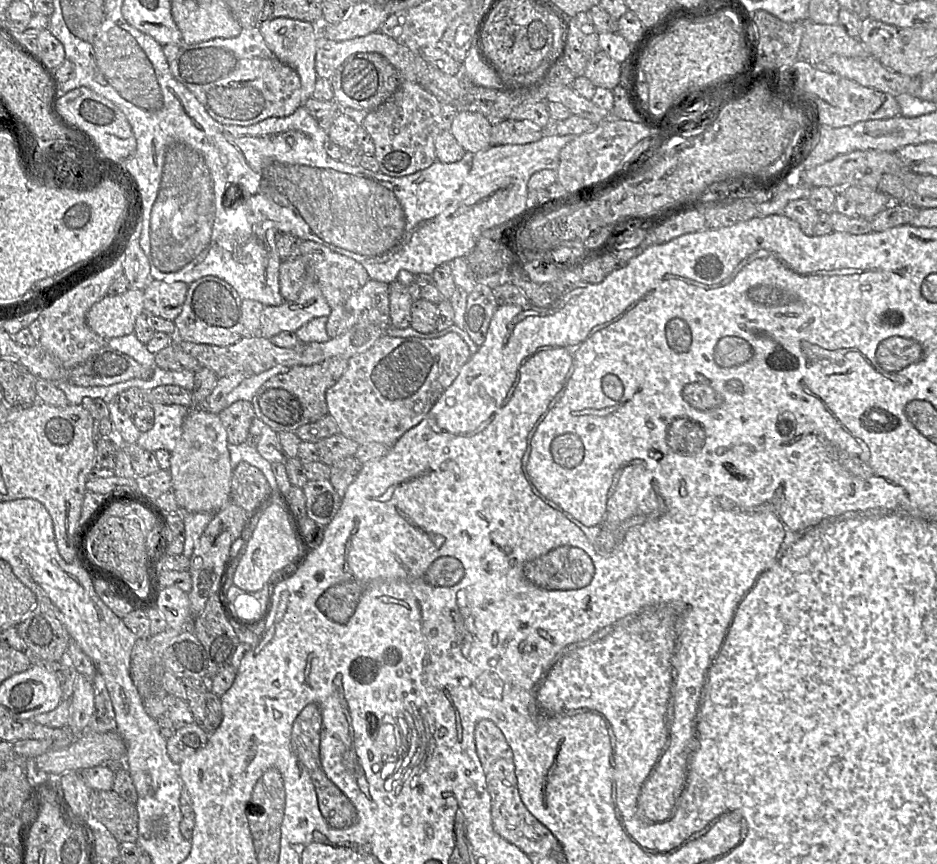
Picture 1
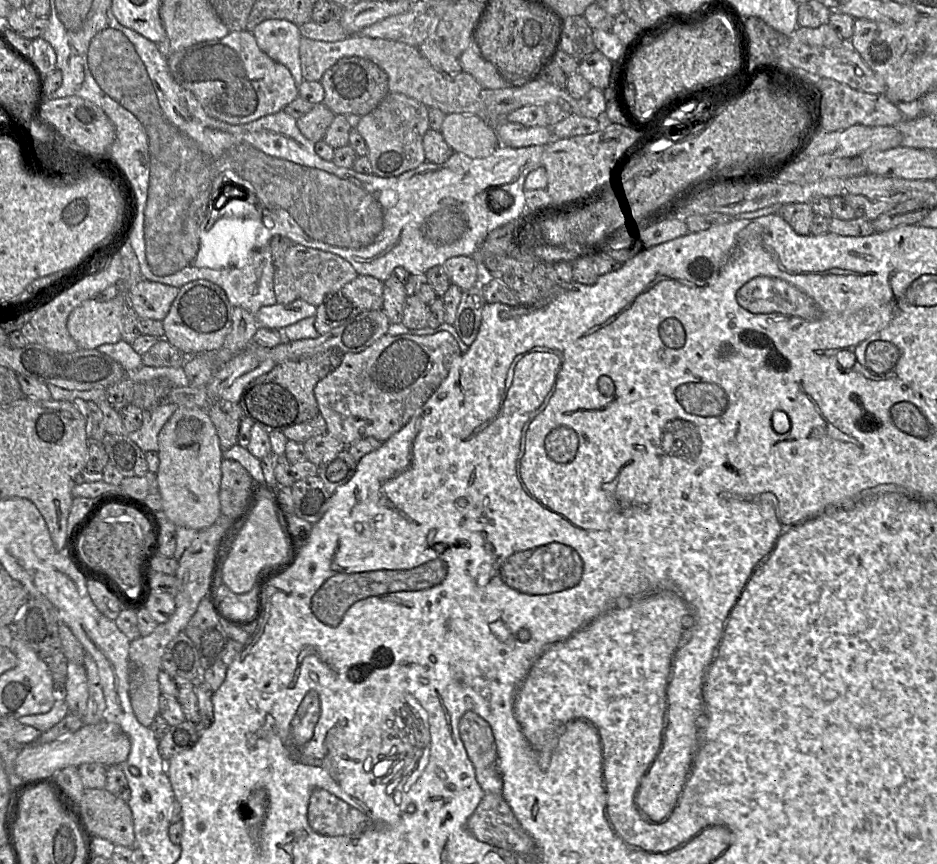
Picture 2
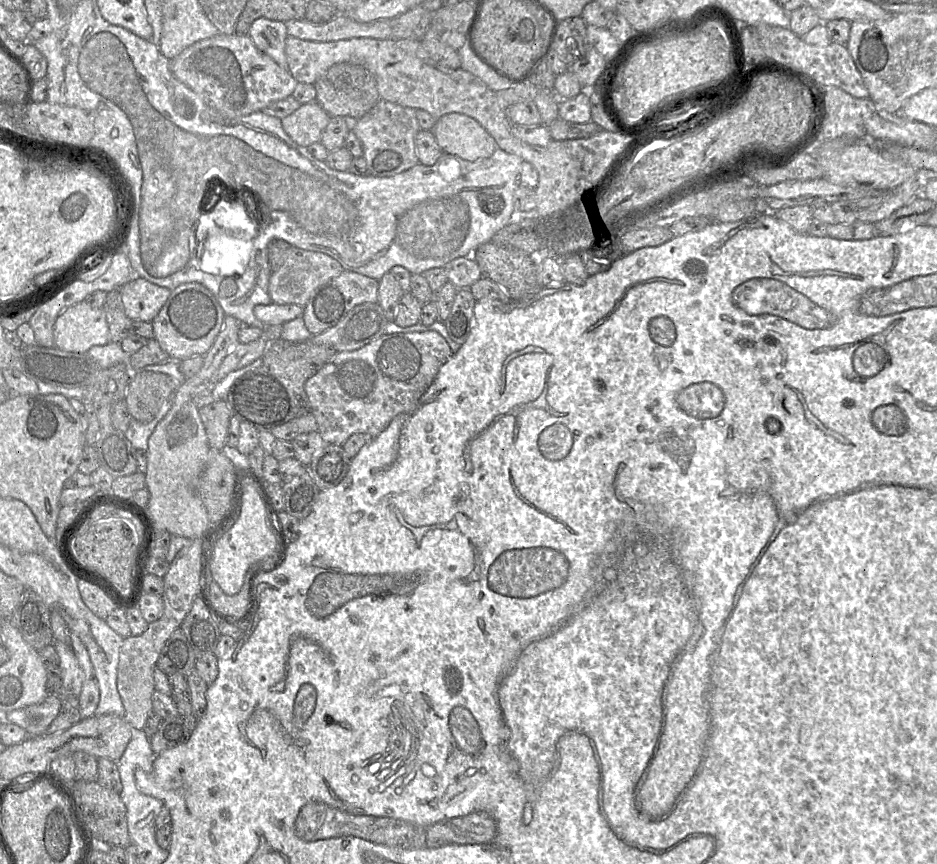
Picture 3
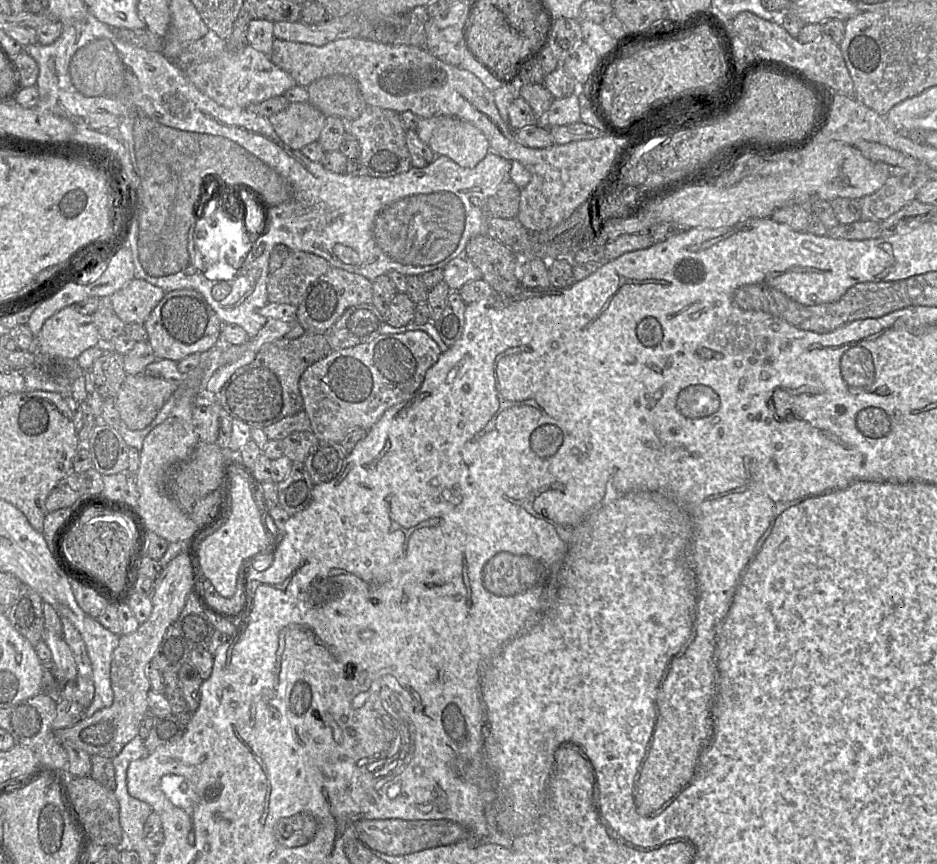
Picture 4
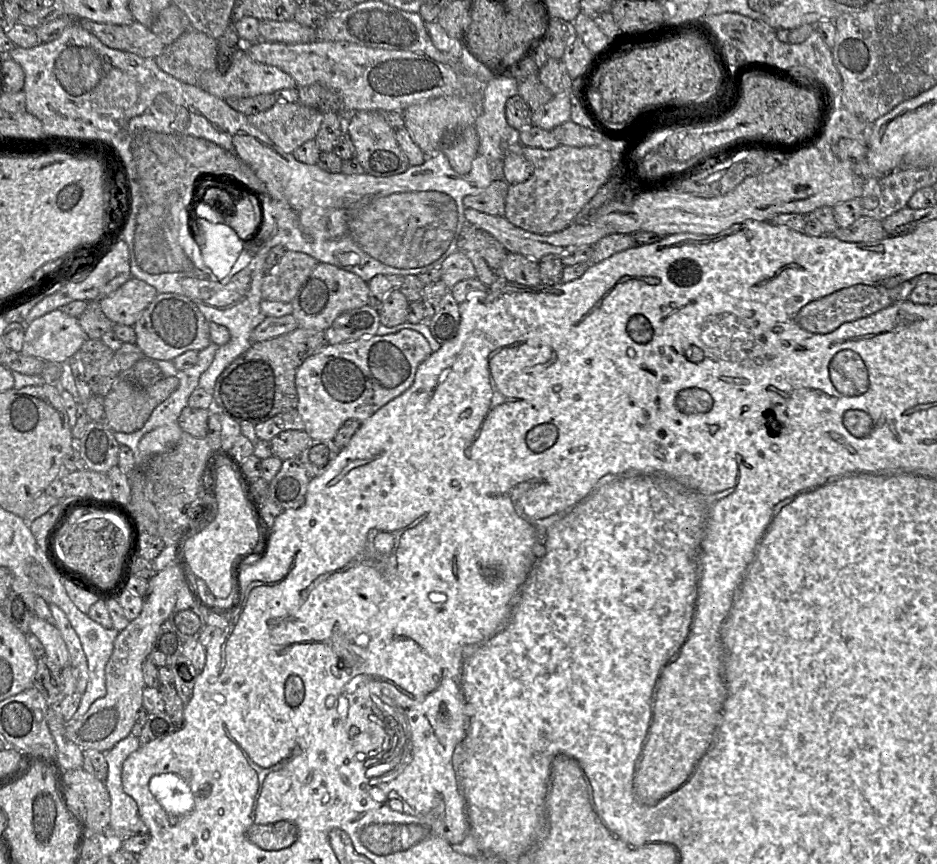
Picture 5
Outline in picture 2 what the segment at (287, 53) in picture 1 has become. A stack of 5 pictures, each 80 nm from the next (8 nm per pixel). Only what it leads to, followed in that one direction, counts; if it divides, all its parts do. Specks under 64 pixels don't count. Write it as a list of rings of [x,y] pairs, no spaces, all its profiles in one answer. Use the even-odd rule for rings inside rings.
[[[269,19],[252,31],[258,47],[291,72],[297,87],[304,81],[299,56],[299,26],[285,19]]]

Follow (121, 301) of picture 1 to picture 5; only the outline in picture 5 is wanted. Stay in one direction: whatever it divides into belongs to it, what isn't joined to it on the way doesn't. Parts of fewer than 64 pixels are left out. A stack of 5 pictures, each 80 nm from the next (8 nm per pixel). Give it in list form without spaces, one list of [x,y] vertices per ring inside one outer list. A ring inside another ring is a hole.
[[[56,309],[26,327],[19,353],[45,362],[62,364],[68,362],[87,339],[77,318]]]

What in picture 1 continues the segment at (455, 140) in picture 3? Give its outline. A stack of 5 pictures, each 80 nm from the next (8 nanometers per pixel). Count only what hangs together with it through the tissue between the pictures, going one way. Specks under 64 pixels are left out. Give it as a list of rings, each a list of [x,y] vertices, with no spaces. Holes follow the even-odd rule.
[[[461,111],[449,131],[465,152],[476,153],[491,146],[493,120],[479,112]]]

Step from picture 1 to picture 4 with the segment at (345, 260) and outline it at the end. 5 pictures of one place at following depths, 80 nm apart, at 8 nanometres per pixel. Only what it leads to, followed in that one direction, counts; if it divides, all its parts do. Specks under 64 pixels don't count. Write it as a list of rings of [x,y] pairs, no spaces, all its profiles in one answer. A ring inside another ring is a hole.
[[[290,250],[281,267],[269,273],[268,302],[298,306],[308,288],[330,267],[327,260],[318,255]]]

